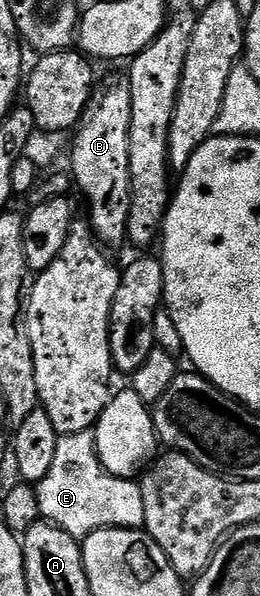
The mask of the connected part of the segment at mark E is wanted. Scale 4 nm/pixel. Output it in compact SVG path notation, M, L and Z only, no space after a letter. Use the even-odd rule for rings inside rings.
M94 431L82 432L81 434L69 434L68 436L60 436L57 442L57 455L53 457L53 466L49 466L49 474L45 474L45 478L39 481L39 514L40 517L48 524L55 524L61 530L65 530L74 538L80 542L87 539L89 534L93 534L97 530L102 528L134 528L136 530L143 528L145 522L145 506L141 499L141 490L138 483L134 479L127 479L125 477L115 477L113 473L109 473L103 467L102 462L98 458L98 450L95 449L95 434Z

